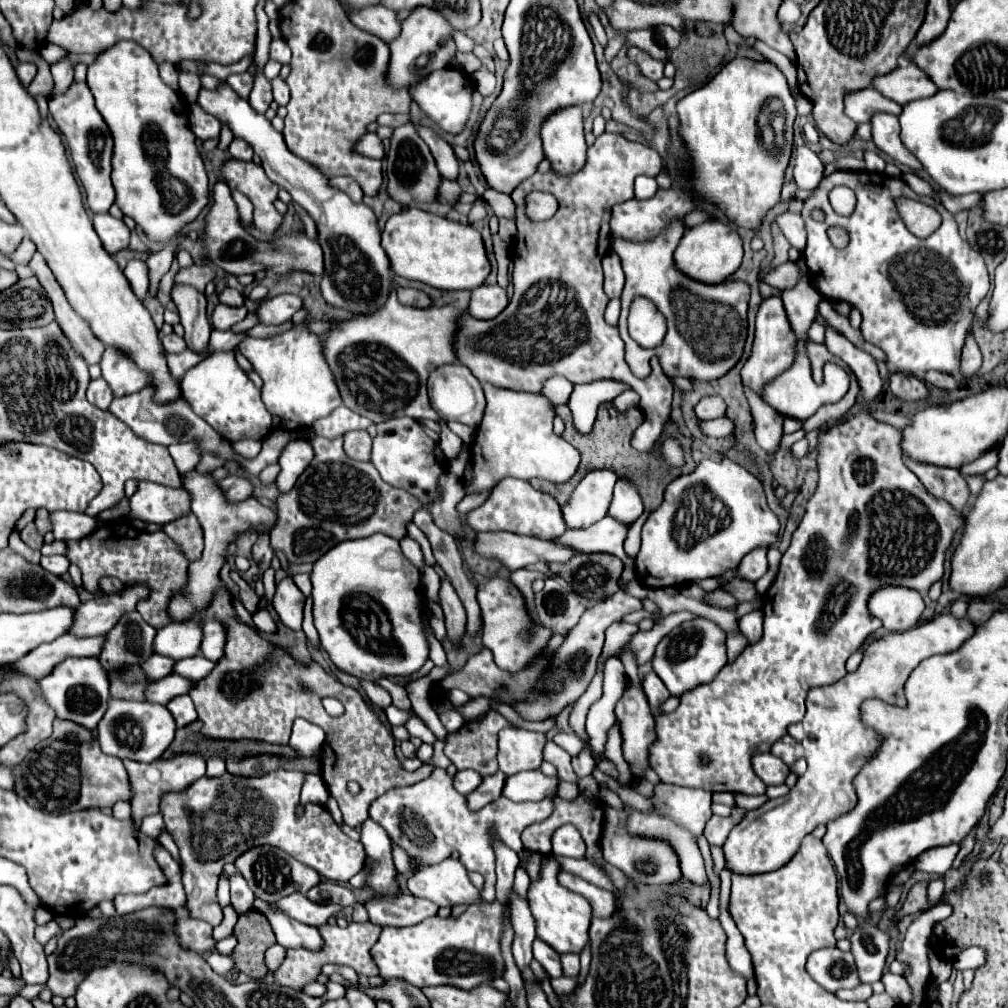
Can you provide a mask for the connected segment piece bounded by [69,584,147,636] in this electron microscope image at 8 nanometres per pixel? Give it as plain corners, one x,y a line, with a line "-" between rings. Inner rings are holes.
139,584
139,588
123,588
121,592
95,596
77,608
75,624
69,632
75,636
103,636
119,622
123,612
135,612
143,596
147,596
145,584

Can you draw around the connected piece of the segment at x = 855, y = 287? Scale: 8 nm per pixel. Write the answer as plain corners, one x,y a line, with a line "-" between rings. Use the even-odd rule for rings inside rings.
835,172
833,176
827,176
821,180
821,184
815,188
815,196
805,200
803,206
803,220
807,226
807,248
803,252
809,274
813,284
819,288
819,292
827,300
839,300
839,302
849,302
851,306
859,308
863,314
861,322
861,332
863,338
887,354
887,366
895,372
903,374
913,374
923,380
927,370
939,370
945,374
953,374
957,380
961,380
959,372
959,360
961,360
961,350
963,350
963,340
967,338
967,332
971,332
971,324
975,318
975,308
977,304
987,296
989,292
989,276
983,258
979,252
975,252
957,232
957,222
953,214
949,214
941,204
937,204
931,198
917,196
903,180
893,180
889,176
879,176
871,172
-
835,186
847,186
855,192
857,196
857,206
851,216
839,216
831,204
829,204
829,192
-
897,198
911,198
917,202
923,202
931,208
935,208
941,214
941,226
925,240
913,236
907,228
905,222
901,220
895,200
-
819,208
825,212
825,220
817,222
813,220
811,212
-
831,226
841,226
851,234
851,246
845,250
837,250
831,246
827,238
827,228

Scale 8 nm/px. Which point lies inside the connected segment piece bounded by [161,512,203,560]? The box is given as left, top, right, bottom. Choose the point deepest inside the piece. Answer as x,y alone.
186,531

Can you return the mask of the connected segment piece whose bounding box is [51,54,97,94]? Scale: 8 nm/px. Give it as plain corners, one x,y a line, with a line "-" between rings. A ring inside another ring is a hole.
67,54
59,62
51,64
51,74
53,74
53,80
55,80
55,94
61,94
71,86
73,66
75,64
84,63
90,65
95,61
96,57
95,54

